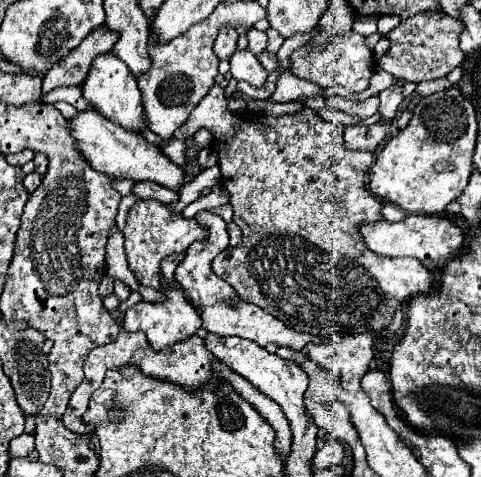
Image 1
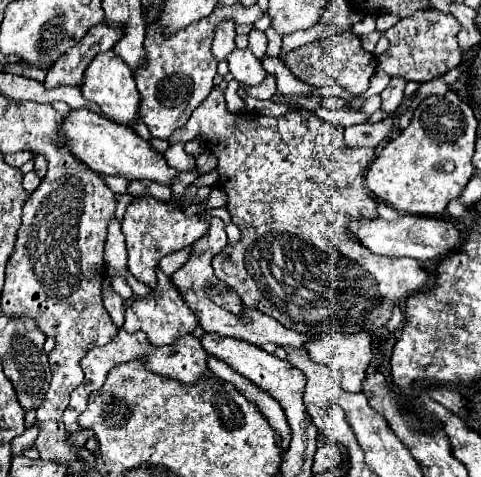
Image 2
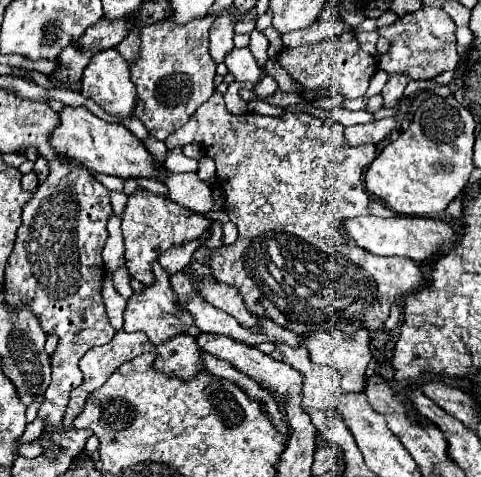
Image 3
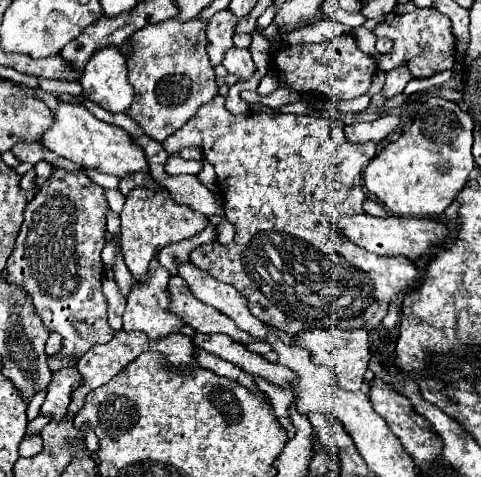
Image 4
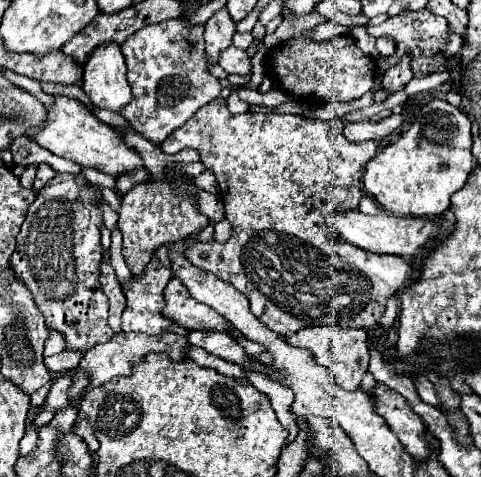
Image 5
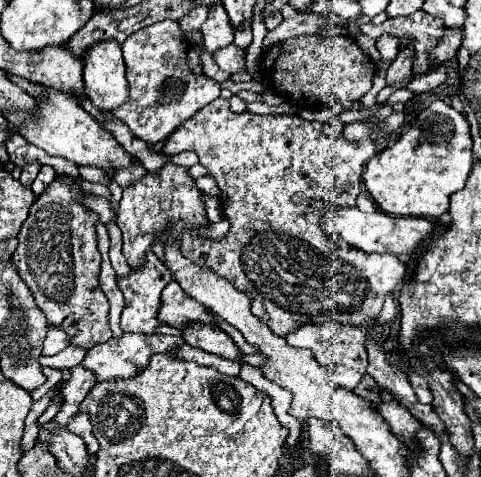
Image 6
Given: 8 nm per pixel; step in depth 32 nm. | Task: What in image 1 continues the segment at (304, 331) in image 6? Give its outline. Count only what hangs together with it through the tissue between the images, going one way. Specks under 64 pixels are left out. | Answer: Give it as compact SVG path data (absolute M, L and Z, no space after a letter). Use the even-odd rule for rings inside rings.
M370 332L356 336L334 336L320 344L306 344L308 358L326 370L338 372L342 388L348 392L360 390L360 380L368 372L372 352Z

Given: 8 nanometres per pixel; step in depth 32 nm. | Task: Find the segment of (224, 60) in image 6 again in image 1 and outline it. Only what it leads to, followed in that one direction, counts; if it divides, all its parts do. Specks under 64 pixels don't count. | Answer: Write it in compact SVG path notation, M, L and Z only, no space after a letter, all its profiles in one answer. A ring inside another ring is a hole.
M236 50L228 58L228 62L230 62L230 72L236 80L244 80L256 88L264 86L268 72L260 66L258 58L250 50Z

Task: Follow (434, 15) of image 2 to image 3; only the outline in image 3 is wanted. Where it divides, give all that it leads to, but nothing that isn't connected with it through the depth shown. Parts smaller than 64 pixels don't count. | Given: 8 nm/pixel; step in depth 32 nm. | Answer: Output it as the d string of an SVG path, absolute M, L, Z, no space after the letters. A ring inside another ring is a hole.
M420 8L408 16L400 16L394 24L382 26L376 32L392 42L390 50L380 56L378 68L388 74L404 72L412 80L430 80L446 70L454 70L460 56L456 50L456 26L450 16L438 8Z

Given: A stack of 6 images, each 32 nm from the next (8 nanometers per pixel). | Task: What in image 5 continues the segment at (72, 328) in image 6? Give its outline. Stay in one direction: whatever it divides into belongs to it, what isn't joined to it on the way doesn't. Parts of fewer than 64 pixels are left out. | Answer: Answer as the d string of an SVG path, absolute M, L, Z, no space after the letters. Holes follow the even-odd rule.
M56 174L56 176L38 192L36 200L30 204L28 216L26 216L22 228L20 228L18 238L16 238L16 240L18 240L18 246L16 246L16 250L14 250L12 258L10 258L10 266L12 266L14 274L16 274L16 278L18 278L20 282L24 282L26 288L32 292L38 310L40 310L40 312L44 314L44 318L46 318L46 326L52 328L52 330L58 330L58 332L62 332L62 334L66 336L66 348L68 348L68 350L82 350L82 352L86 352L86 350L90 350L92 346L102 344L102 342L108 342L108 340L114 336L112 328L108 326L108 298L104 296L104 292L102 292L102 288L100 288L100 282L98 282L100 262L102 262L102 248L100 248L100 230L98 230L98 226L102 226L102 212L96 208L94 202L100 200L100 198L102 198L102 196L100 196L92 186L88 186L88 182L86 182L86 178L84 178L82 174L76 174L76 176L74 176L74 174Z

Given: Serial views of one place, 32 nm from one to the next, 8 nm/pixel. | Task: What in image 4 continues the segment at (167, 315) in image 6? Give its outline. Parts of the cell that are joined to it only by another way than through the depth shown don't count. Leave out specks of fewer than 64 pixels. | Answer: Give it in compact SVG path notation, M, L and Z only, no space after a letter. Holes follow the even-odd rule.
M172 276L168 282L168 296L170 296L170 306L168 310L174 316L180 316L186 326L198 330L198 332L220 332L228 334L236 342L254 342L252 336L236 328L228 316L222 316L216 308L210 308L196 300L192 292L188 290L188 284L180 276Z

